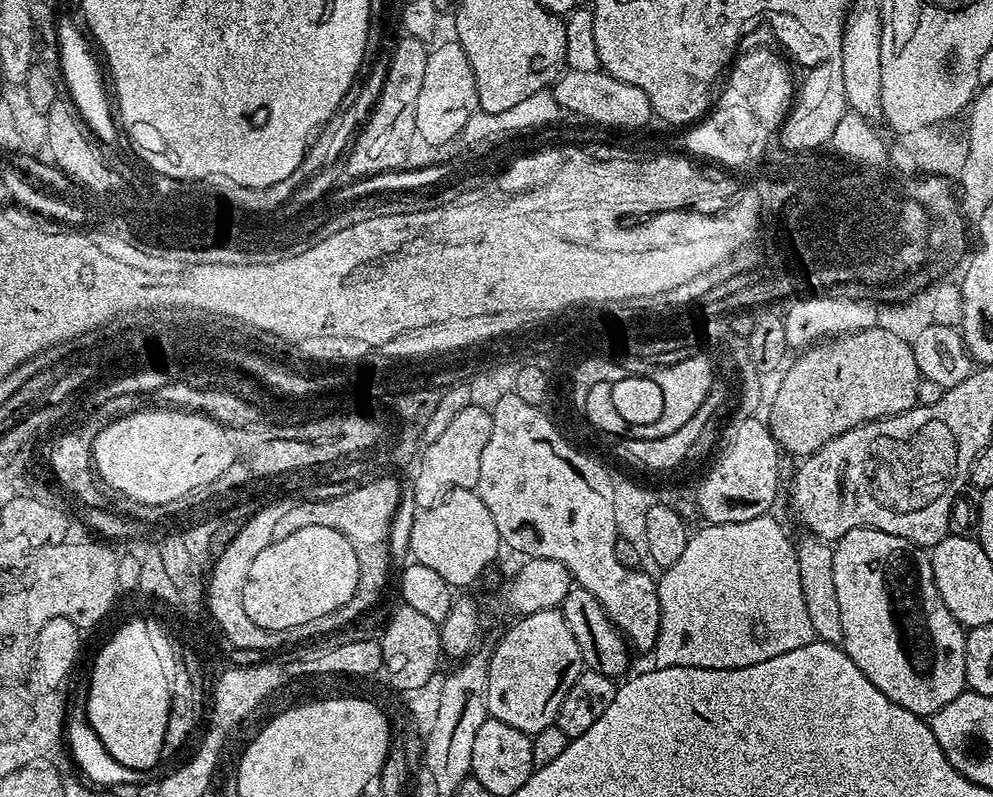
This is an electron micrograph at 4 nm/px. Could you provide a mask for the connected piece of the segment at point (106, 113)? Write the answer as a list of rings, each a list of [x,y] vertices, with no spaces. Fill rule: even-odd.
[[[60,18],[56,21],[56,41],[60,51],[62,84],[68,87],[67,99],[71,100],[72,105],[80,111],[82,118],[88,123],[88,129],[96,135],[101,145],[109,146],[108,144],[118,140],[118,120],[114,115],[114,104],[110,99],[109,89],[106,87],[106,76],[102,71],[101,61],[89,37],[83,31],[81,32],[76,29],[76,24],[72,20]]]

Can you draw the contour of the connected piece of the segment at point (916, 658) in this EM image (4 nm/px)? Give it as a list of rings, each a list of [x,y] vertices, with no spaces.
[[[873,528],[850,530],[834,544],[834,587],[838,593],[838,607],[842,613],[844,652],[854,662],[854,666],[858,666],[858,670],[862,670],[862,674],[866,674],[866,678],[870,678],[870,682],[874,682],[874,686],[878,686],[878,690],[882,690],[882,694],[890,698],[890,702],[910,710],[918,717],[930,718],[938,710],[942,710],[942,706],[954,702],[954,698],[958,698],[966,691],[966,646],[964,645],[966,629],[963,624],[956,621],[954,614],[950,614],[950,610],[946,610],[946,602],[942,602],[942,594],[938,594],[938,586],[934,582],[932,561],[925,549],[919,548],[914,542],[906,542],[906,538],[898,538],[882,530]]]

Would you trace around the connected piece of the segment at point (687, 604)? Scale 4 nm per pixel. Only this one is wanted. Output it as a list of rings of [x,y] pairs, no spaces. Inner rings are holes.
[[[775,515],[750,518],[750,522],[730,522],[729,524],[705,523],[689,535],[686,551],[674,566],[663,569],[656,589],[660,603],[660,629],[654,649],[655,667],[658,668],[741,668],[754,666],[758,662],[766,662],[778,654],[786,654],[786,650],[798,650],[798,646],[806,646],[814,639],[810,617],[806,615],[806,601],[802,599],[802,581],[798,579],[798,562],[793,541],[788,541],[784,528],[775,520]]]

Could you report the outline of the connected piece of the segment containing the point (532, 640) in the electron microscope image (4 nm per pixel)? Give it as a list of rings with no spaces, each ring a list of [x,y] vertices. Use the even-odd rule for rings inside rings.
[[[551,608],[517,621],[488,656],[488,714],[514,730],[535,734],[556,723],[562,698],[585,671],[584,659],[563,611]]]

